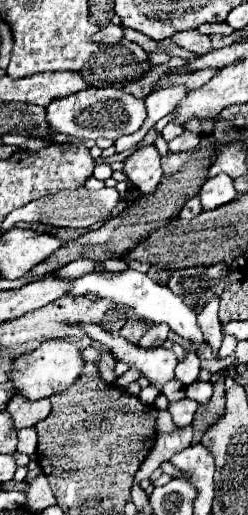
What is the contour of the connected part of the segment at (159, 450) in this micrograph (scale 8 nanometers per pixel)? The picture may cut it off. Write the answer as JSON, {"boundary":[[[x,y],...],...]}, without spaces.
{"boundary":[[[191,426],[177,428],[177,430],[167,432],[167,434],[159,434],[157,442],[153,446],[153,452],[145,458],[145,462],[141,464],[139,472],[135,474],[135,484],[139,484],[141,480],[147,480],[151,476],[151,472],[155,468],[159,468],[161,462],[169,460],[173,454],[181,452],[189,444],[191,444]]]}

